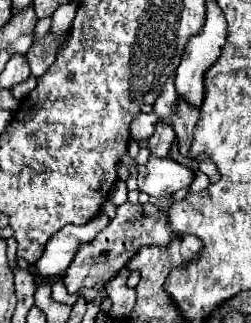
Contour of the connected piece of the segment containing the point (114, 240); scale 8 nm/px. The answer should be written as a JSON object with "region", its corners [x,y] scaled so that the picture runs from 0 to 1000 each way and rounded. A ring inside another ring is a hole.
{"region":[[[490,632],[466,644],[458,675],[442,681],[442,693],[394,718],[394,731],[355,749],[331,755],[299,793],[299,805],[283,811],[283,824],[267,830],[267,848],[251,861],[259,892],[299,910],[331,892],[378,892],[386,904],[418,892],[418,879],[458,861],[474,848],[482,830],[506,824],[506,811],[570,768],[570,762],[633,762],[657,768],[673,762],[689,724],[665,700],[665,669],[633,650],[625,632]]]}

